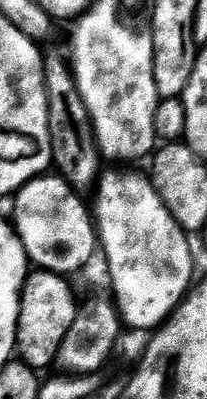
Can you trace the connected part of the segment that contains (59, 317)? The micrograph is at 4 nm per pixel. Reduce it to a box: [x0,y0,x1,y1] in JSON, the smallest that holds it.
[16,269,79,368]

